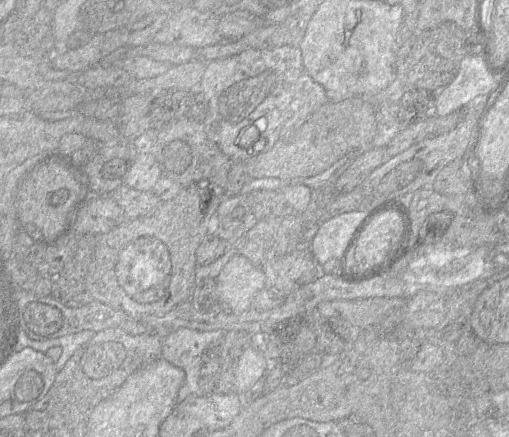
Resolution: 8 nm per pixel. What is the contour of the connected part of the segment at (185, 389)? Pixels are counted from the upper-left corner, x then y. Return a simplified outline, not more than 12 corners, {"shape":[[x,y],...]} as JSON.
{"shape":[[180,328],[162,338],[162,358],[185,372],[178,403],[205,395],[201,357],[225,331]]}

